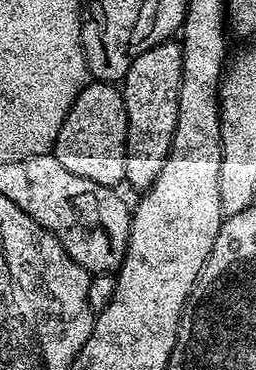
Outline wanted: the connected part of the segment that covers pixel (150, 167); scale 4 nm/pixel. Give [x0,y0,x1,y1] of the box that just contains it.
[123,41,183,193]

